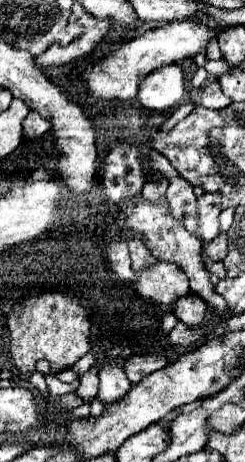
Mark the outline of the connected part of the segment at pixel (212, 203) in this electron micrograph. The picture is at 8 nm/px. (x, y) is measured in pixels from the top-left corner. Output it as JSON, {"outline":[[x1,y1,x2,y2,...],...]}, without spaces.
{"outline":[[203,194,197,198,197,218,199,226,195,236,201,242,211,242,219,234,219,212,221,212,221,194]]}

